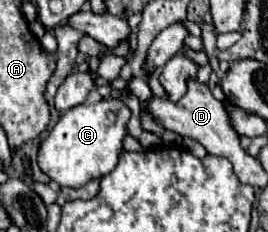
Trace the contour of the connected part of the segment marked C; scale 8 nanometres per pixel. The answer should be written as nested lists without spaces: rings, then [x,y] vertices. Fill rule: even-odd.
[[[102,99],[98,103],[82,103],[68,109],[38,149],[38,167],[60,187],[82,187],[88,179],[104,177],[116,167],[122,153],[122,139],[128,133],[126,125],[130,109],[122,101]]]

